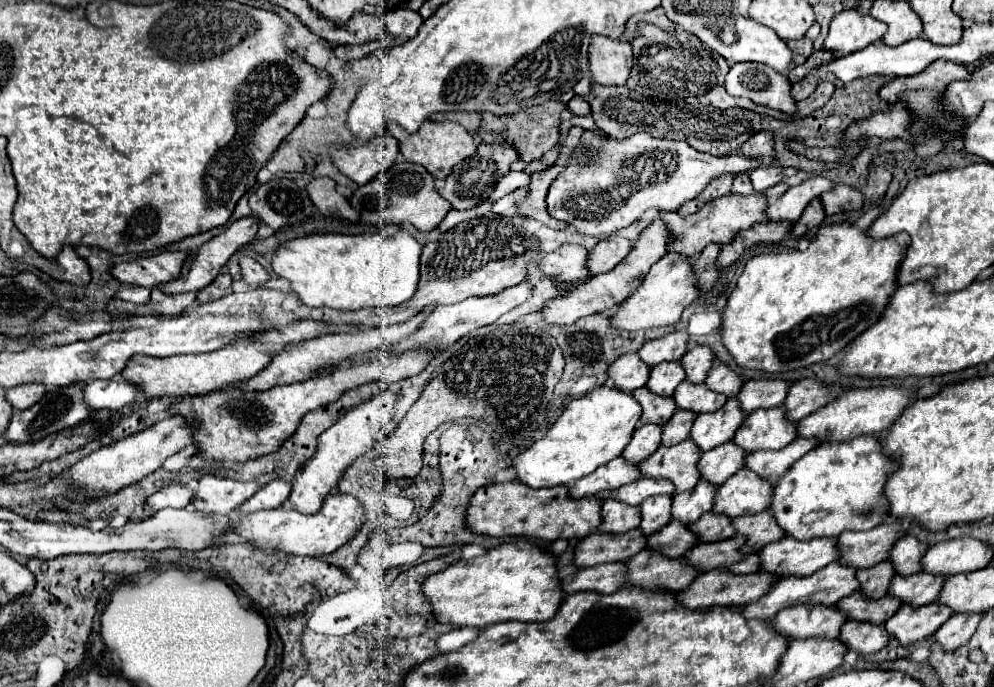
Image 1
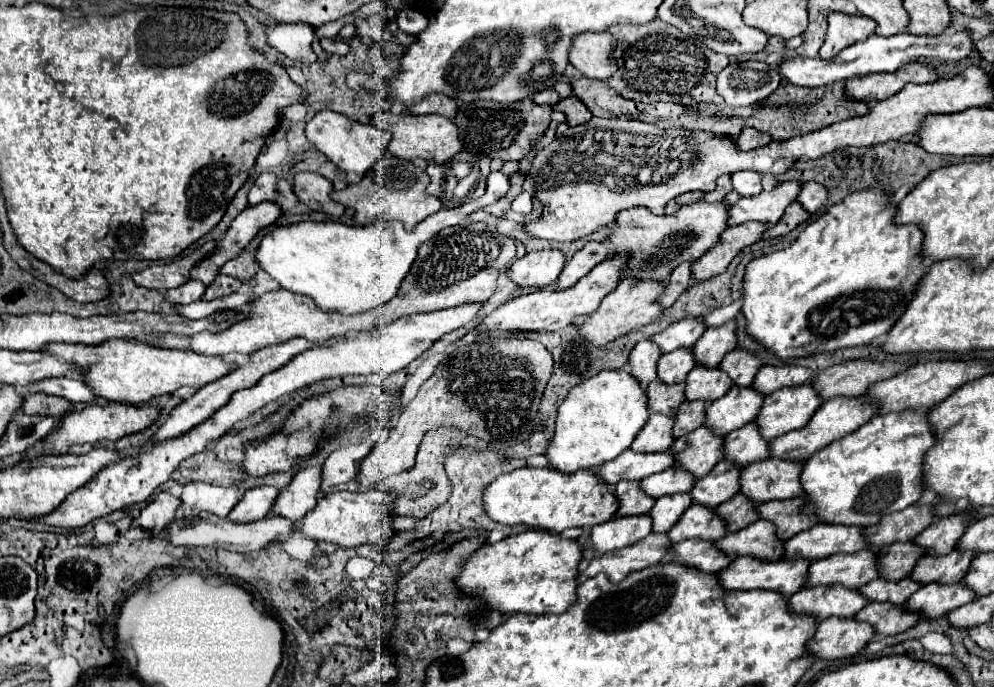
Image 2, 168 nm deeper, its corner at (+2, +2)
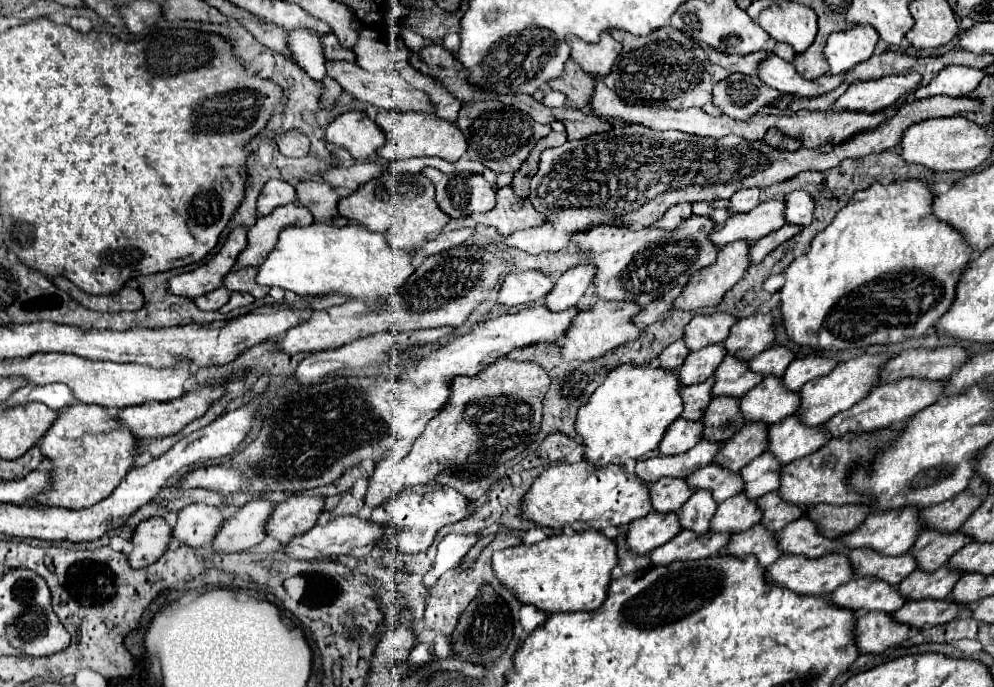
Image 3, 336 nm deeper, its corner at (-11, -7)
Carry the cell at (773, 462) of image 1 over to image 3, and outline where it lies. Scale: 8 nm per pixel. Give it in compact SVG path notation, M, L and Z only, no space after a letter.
M916 376L876 386L864 400L860 400L858 404L854 404L852 408L848 408L844 412L838 412L834 418L830 418L824 424L824 430L828 430L832 436L842 436L846 432L878 430L882 426L892 426L892 424L898 424L898 422L906 422L918 410L924 410L926 406L930 406L938 398L942 398L944 388L946 388L946 380L926 380L926 378L916 378Z

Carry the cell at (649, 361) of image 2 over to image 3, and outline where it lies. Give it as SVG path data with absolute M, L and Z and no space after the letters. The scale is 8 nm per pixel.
M676 340L674 344L670 344L670 346L658 356L660 366L662 366L662 368L670 368L670 370L680 368L680 366L684 364L688 352L690 352L690 350L688 350L686 342L684 342L684 340Z

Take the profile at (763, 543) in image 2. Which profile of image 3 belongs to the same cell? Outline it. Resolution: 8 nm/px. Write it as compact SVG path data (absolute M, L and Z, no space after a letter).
M804 516L796 522L790 522L778 534L778 544L780 544L780 550L784 550L786 554L802 554L806 558L818 558L834 550L838 552L846 550L846 546L840 540L836 540L836 548L834 548L834 540L822 536L818 532L816 522Z

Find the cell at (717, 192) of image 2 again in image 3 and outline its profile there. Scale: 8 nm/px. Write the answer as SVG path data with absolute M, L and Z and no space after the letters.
M716 200L716 202L694 202L692 204L692 214L694 216L708 216L714 208L724 208L726 200Z

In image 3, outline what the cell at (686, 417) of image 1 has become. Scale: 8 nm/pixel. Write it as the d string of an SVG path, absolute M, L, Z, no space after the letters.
M732 396L714 398L702 422L704 422L704 440L712 442L730 440L746 424L740 412L740 400Z

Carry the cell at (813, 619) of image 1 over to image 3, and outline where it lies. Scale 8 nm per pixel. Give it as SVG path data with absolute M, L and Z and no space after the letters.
M856 578L830 594L832 602L852 610L884 610L894 612L900 610L906 598L898 592L898 588L890 586L888 582L874 580L874 578Z

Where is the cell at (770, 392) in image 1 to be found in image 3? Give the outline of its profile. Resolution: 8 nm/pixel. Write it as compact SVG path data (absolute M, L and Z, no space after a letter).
M810 354L806 358L798 358L794 360L786 374L784 374L784 384L790 390L800 390L808 380L814 380L818 376L826 376L830 370L834 370L834 366L838 364L838 360L834 358L824 358L824 356L816 356Z

